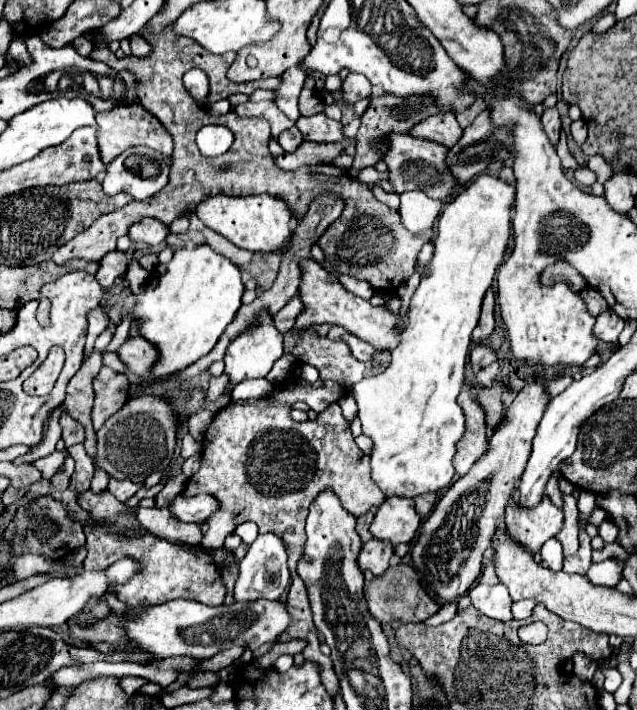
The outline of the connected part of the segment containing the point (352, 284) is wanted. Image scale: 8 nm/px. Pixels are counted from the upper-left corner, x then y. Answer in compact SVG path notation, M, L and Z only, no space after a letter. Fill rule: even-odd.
M335 272L335 276L339 278L339 282L351 292L351 294L355 294L355 296L361 296L361 298L365 298L365 300L369 300L371 296L373 296L373 288L367 284L367 282L361 282L361 280L355 280L355 278L351 278L351 276L345 276L345 274L339 274L339 272Z

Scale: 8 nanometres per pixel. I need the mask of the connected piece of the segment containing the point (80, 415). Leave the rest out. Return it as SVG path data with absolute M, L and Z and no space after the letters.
M93 350L93 354L83 362L81 370L71 378L67 386L67 398L65 398L65 410L77 418L77 422L83 424L85 428L85 450L93 458L97 454L97 434L91 424L91 410L95 402L95 392L93 392L93 380L101 368L101 354Z

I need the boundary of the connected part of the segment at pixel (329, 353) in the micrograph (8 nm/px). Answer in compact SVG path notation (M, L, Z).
M305 330L303 338L295 342L293 332L287 332L285 348L287 352L293 352L299 362L317 368L321 380L335 380L343 390L351 390L353 384L367 376L367 366L353 358L349 346L343 340L333 342Z

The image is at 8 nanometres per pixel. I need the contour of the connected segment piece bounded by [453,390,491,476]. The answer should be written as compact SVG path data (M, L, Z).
M463 390L459 394L457 402L465 410L467 430L465 430L463 440L457 444L457 454L455 454L453 466L459 476L465 476L471 470L471 466L477 462L477 458L481 458L481 454L485 454L485 450L489 446L491 430L485 422L483 406L477 404L467 390Z

